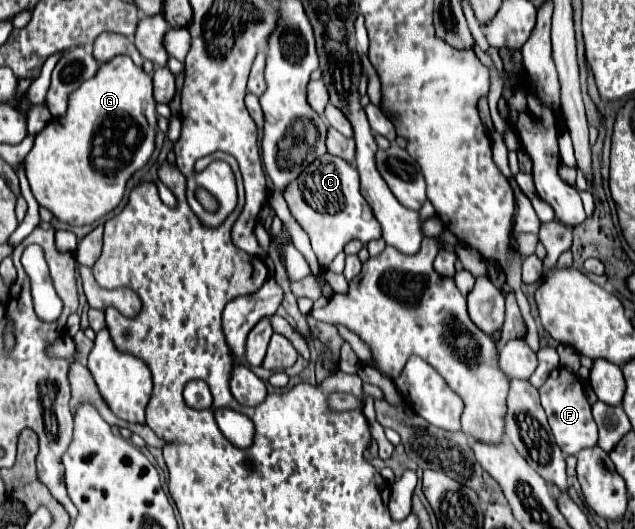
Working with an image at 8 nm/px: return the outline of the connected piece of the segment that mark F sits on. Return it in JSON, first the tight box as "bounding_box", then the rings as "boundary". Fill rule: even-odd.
{"bounding_box":[539,367,599,455],"boundary":[[[557,367],[555,371],[551,371],[549,379],[543,383],[539,393],[541,393],[541,405],[549,417],[549,427],[553,431],[553,437],[565,455],[577,455],[581,449],[597,445],[599,439],[597,423],[591,415],[591,405],[585,397],[583,385],[575,373],[567,371],[565,367]]]}

